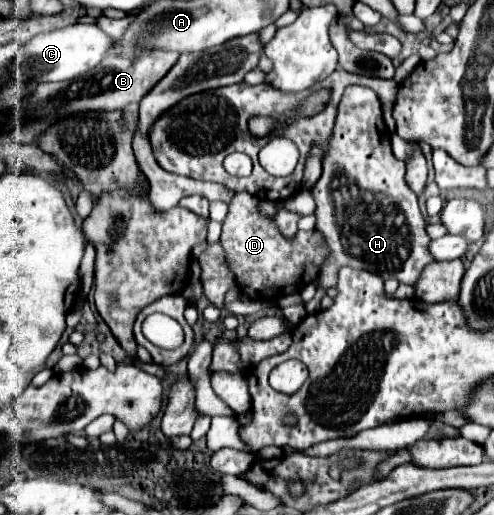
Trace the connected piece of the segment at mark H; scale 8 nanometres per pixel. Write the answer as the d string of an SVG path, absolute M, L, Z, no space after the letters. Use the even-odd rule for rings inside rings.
M348 86L322 160L322 176L310 188L316 200L316 230L322 230L330 246L330 258L320 272L314 300L306 304L308 312L320 310L320 300L336 284L336 272L342 266L368 270L412 286L422 266L434 262L426 250L430 242L424 230L426 222L420 214L416 194L404 180L404 172L406 164L392 154L390 132L382 118L378 94L366 86Z

